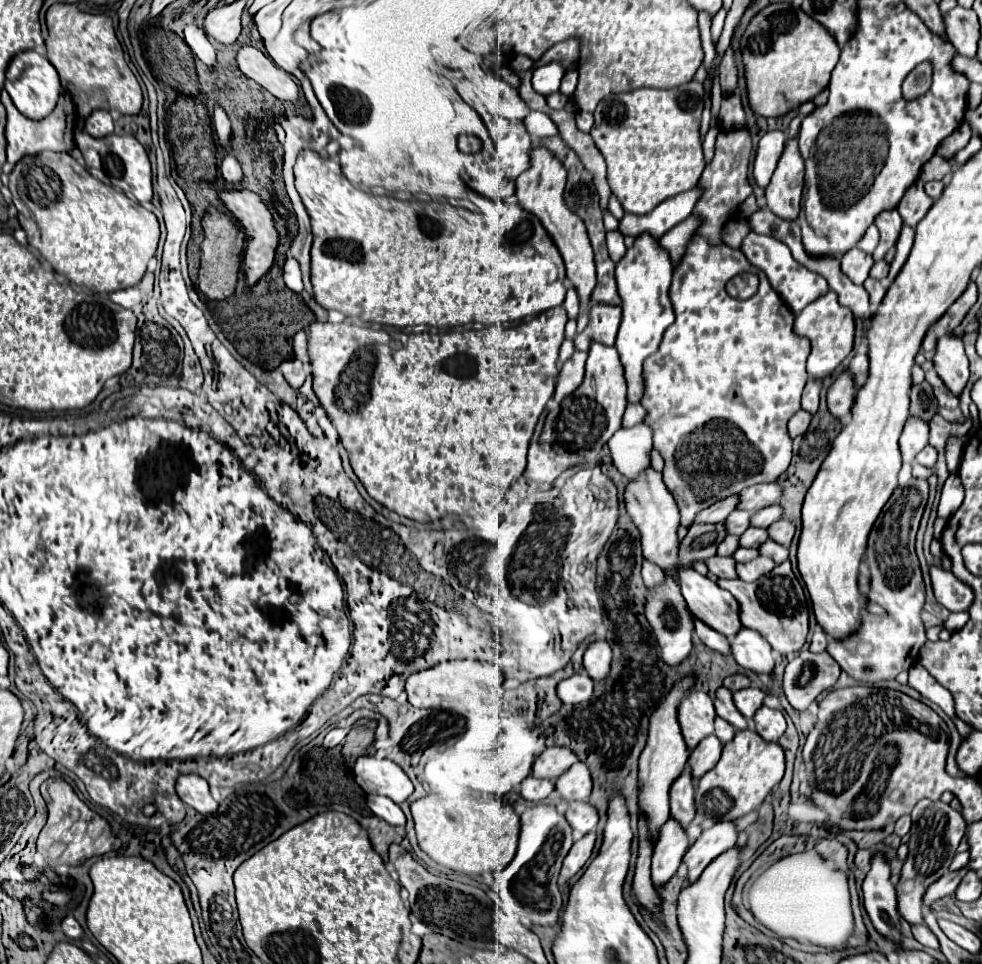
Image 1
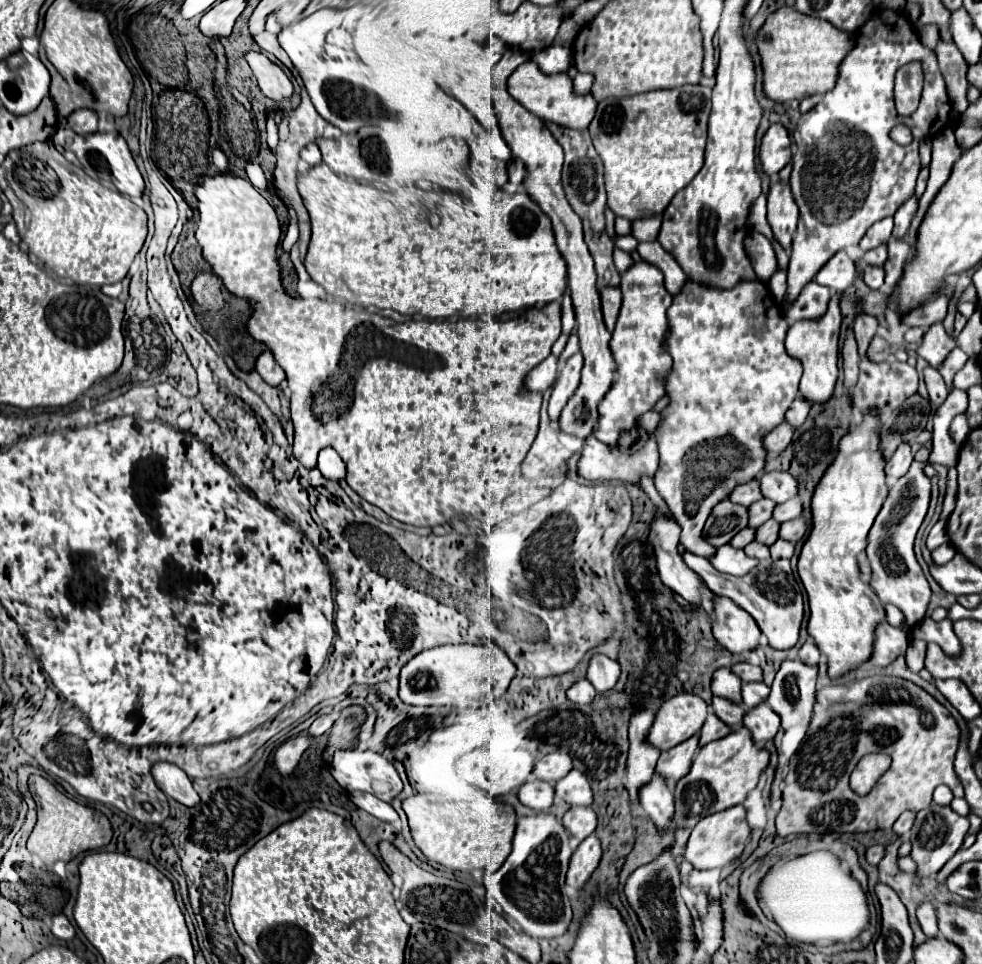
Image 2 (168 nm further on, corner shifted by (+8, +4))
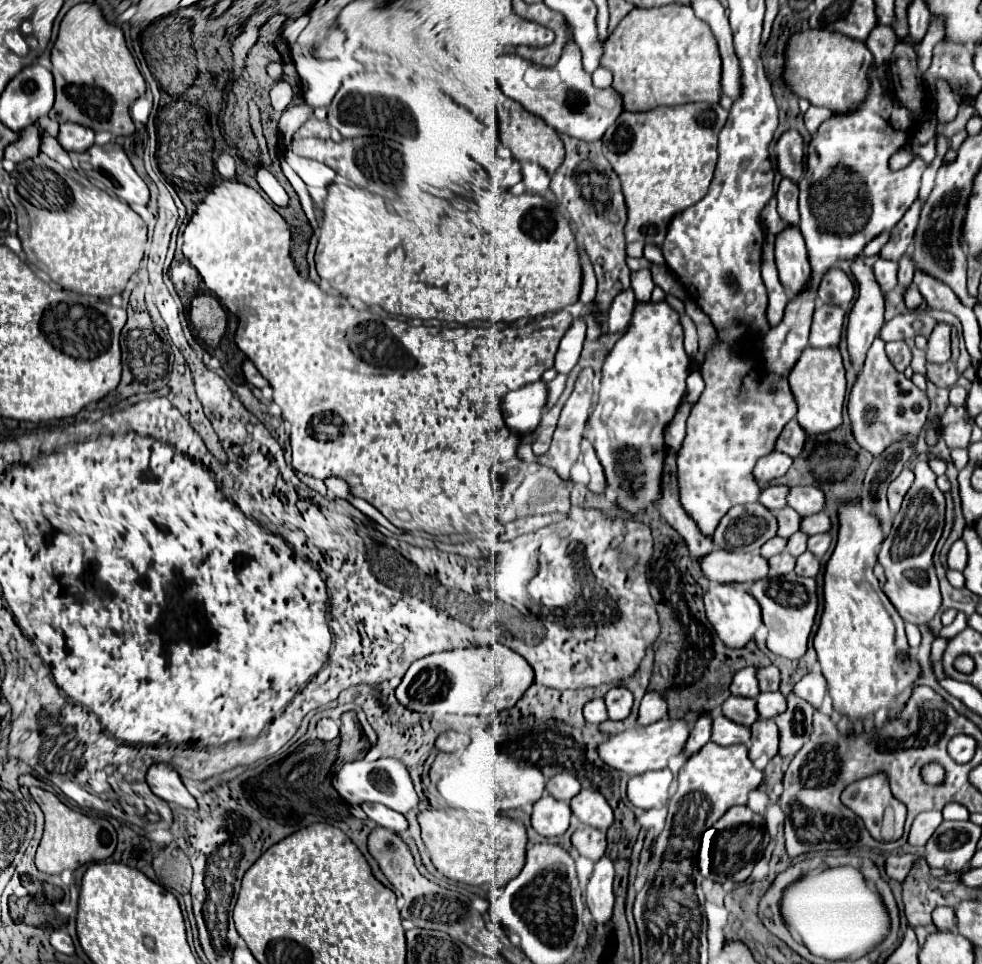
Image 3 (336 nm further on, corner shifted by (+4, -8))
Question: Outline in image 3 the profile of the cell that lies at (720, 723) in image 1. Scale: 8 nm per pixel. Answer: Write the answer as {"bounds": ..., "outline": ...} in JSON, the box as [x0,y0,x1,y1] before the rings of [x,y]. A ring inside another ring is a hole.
{"bounds":[722,697,758,727],"outline":[[[730,697],[722,705],[724,717],[728,717],[734,723],[750,727],[758,719],[758,711],[754,707],[754,699],[742,699],[742,697]]]}

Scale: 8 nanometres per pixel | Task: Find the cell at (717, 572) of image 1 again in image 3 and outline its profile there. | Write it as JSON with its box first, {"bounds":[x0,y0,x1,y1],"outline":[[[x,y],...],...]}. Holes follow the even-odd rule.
{"bounds":[678,323,796,537],"outline":[[[732,323],[716,331],[716,341],[706,349],[700,367],[706,387],[688,415],[686,437],[678,451],[680,505],[706,537],[712,537],[728,509],[758,501],[762,489],[754,479],[754,465],[762,455],[774,451],[780,431],[796,415],[796,399],[786,377],[760,375],[752,351],[754,341],[748,335],[746,323]]]}

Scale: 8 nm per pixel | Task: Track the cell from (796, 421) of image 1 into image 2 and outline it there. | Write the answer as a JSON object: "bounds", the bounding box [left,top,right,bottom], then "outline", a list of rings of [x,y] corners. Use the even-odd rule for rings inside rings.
{"bounds":[764,423,794,453],"outline":[[[780,423],[774,431],[770,431],[764,439],[764,449],[766,453],[782,453],[788,445],[790,445],[790,439],[792,439],[792,433],[794,429],[788,425],[788,423]]]}

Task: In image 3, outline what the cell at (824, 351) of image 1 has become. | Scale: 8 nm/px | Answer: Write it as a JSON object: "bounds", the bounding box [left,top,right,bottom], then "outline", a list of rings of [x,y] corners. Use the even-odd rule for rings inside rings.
{"bounds":[788,347,846,435],"outline":[[[806,347],[800,359],[788,373],[788,383],[794,391],[798,413],[796,421],[808,435],[832,431],[842,423],[842,403],[846,397],[846,379],[838,347]]]}

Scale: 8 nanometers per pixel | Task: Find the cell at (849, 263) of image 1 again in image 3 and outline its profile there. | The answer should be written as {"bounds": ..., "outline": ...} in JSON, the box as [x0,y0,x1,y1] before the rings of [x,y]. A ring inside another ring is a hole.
{"bounds":[818,267,854,307],"outline":[[[832,267],[822,277],[822,283],[820,283],[820,289],[818,289],[818,299],[822,303],[848,307],[850,301],[854,299],[854,281],[842,269]]]}

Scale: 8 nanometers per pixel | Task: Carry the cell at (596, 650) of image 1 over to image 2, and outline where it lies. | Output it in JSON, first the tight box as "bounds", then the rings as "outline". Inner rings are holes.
{"bounds":[588,655,620,693],"outline":[[[594,655],[588,667],[588,681],[594,685],[598,693],[606,693],[614,689],[620,675],[620,665],[606,655]]]}

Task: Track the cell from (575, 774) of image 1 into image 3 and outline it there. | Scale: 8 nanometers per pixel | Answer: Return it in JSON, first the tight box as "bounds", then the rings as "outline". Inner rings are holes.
{"bounds":[570,789,614,831],"outline":[[[582,789],[570,801],[570,809],[582,823],[602,831],[606,831],[614,821],[610,805],[606,803],[606,799],[602,799],[602,795],[598,795],[598,791]]]}

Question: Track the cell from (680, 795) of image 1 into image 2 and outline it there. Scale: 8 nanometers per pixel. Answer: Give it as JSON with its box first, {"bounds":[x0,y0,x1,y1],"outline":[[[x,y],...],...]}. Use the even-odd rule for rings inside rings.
{"bounds":[656,735,698,781],"outline":[[[694,735],[694,739],[686,739],[686,743],[678,743],[678,747],[672,747],[670,751],[664,751],[658,759],[656,771],[666,779],[678,781],[690,769],[696,749],[698,749],[698,735]]]}

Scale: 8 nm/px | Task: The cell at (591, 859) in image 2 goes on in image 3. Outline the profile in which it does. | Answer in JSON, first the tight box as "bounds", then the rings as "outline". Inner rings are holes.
{"bounds":[586,857,614,923],"outline":[[[602,857],[594,863],[592,877],[586,885],[586,905],[594,917],[594,921],[604,923],[612,915],[614,905],[614,893],[612,893],[612,881],[614,881],[614,867],[608,857]]]}

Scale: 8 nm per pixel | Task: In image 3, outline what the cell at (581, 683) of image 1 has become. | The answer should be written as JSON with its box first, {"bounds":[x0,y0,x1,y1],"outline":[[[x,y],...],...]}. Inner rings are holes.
{"bounds":[584,699,608,725],"outline":[[[592,699],[584,705],[584,719],[588,723],[594,723],[594,725],[600,725],[602,721],[608,719],[608,713],[606,713],[606,705],[604,705],[604,699]]]}

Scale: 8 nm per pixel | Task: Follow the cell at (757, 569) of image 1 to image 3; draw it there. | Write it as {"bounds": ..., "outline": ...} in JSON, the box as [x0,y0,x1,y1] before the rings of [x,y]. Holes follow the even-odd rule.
{"bounds":[700,551,768,583],"outline":[[[716,551],[700,559],[702,573],[714,583],[754,583],[768,575],[768,563],[758,553]]]}

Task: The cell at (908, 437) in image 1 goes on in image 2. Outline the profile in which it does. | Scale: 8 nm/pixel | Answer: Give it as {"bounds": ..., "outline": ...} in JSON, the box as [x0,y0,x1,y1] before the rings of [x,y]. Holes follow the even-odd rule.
{"bounds":[884,443,912,483],"outline":[[[902,443],[896,453],[892,455],[892,459],[886,463],[884,471],[886,471],[886,477],[888,477],[888,483],[894,483],[898,481],[902,475],[906,475],[906,471],[910,469],[910,463],[912,463],[912,453],[910,453],[910,445]]]}

